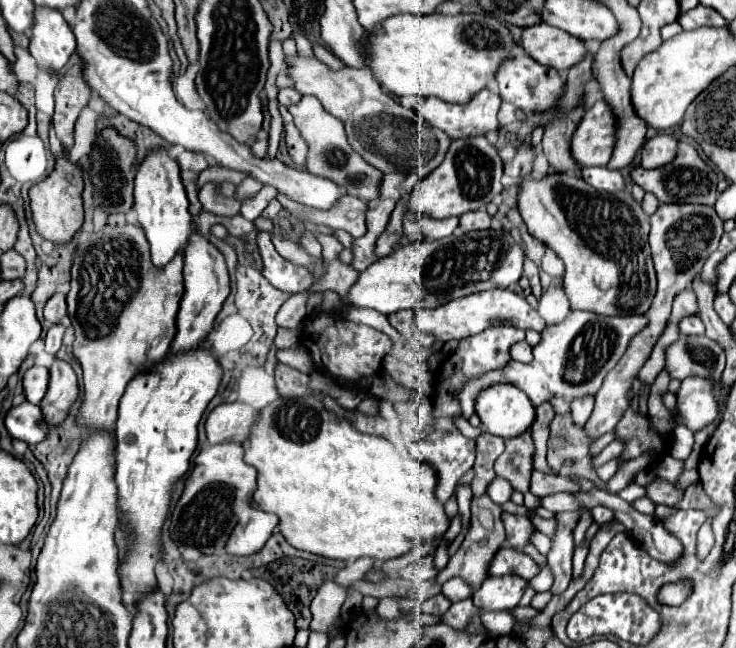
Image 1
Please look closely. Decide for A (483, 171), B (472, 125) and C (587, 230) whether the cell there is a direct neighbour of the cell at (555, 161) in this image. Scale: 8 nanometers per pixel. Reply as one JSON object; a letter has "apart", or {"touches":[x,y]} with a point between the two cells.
{"A":"apart","B":"apart","C":{"touches":[567,173]}}

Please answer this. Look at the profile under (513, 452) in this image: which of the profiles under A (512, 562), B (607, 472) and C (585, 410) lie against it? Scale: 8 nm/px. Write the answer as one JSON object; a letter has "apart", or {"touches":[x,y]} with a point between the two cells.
{"A":"apart","B":"apart","C":"apart"}

